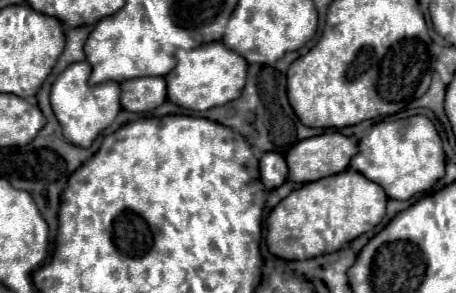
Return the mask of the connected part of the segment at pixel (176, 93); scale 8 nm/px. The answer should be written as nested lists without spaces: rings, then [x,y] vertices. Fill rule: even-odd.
[[[222,42],[202,44],[194,50],[178,50],[176,58],[178,64],[166,76],[166,84],[168,84],[168,100],[182,108],[202,112],[214,106],[228,104],[240,96],[240,90],[246,84],[248,62],[234,50],[226,48]]]

